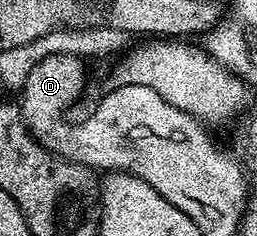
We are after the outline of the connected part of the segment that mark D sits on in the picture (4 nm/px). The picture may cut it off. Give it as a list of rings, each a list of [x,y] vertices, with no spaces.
[[[54,54],[48,56],[26,77],[20,88],[22,99],[19,107],[26,128],[38,143],[44,145],[54,155],[70,159],[74,145],[69,141],[70,128],[61,125],[64,113],[81,97],[86,87],[85,60],[72,54]]]

